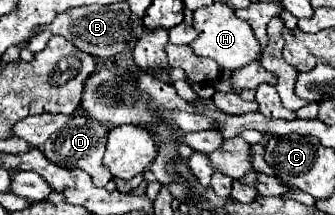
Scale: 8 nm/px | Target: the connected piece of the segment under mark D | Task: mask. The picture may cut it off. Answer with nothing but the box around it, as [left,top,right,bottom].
[43,114,113,188]

